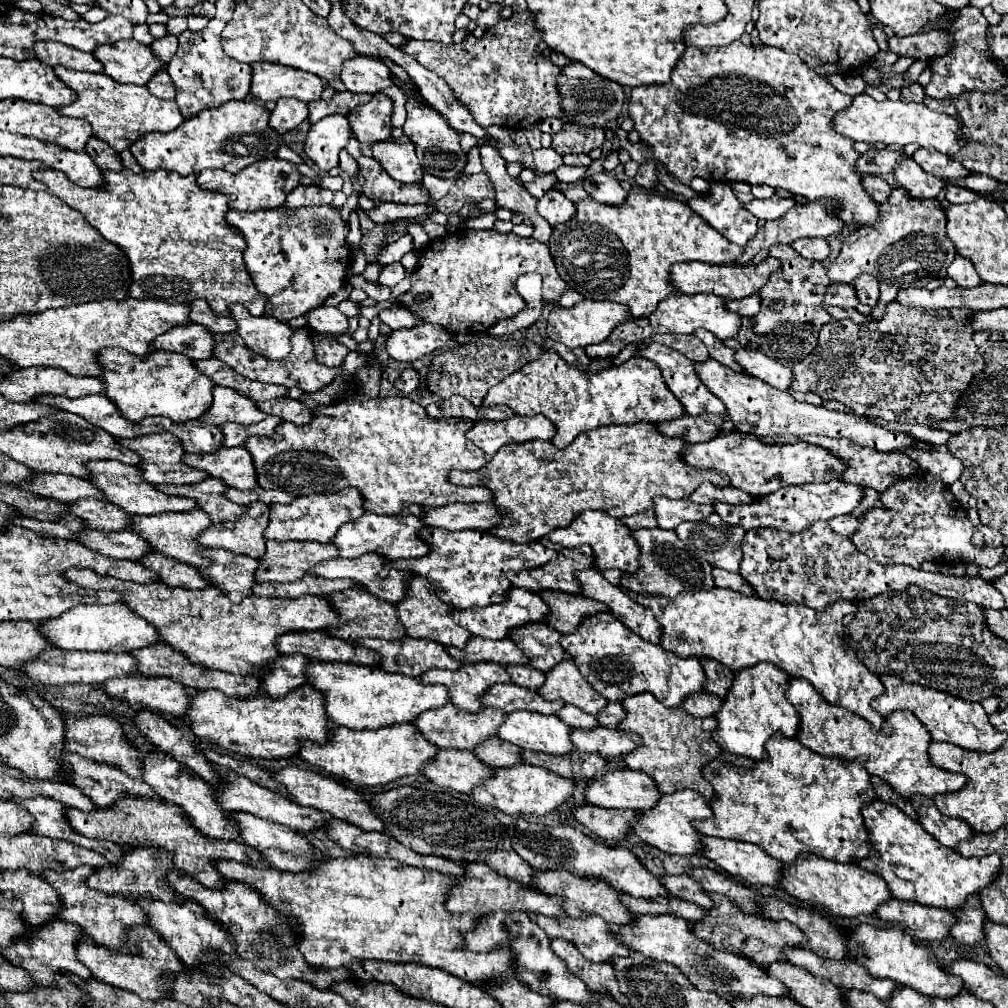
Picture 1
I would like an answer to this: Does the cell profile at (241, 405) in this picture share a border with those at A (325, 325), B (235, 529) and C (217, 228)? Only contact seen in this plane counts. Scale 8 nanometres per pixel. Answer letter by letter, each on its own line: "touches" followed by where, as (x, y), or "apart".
A: apart
B: apart
C: apart

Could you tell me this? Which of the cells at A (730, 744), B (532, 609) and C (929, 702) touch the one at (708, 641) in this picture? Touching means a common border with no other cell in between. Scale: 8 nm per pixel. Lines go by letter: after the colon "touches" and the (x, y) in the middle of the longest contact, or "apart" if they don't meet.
A: touches (765, 661)
B: apart
C: touches (877, 697)

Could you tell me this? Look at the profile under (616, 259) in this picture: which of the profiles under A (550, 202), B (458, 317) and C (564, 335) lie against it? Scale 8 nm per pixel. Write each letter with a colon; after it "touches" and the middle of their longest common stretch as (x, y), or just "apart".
A: touches (569, 219)
B: touches (555, 266)
C: touches (611, 301)

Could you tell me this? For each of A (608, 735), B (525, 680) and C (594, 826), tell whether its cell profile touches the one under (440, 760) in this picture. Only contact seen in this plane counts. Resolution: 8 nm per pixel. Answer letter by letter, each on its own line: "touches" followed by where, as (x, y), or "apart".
A: apart
B: apart
C: apart

